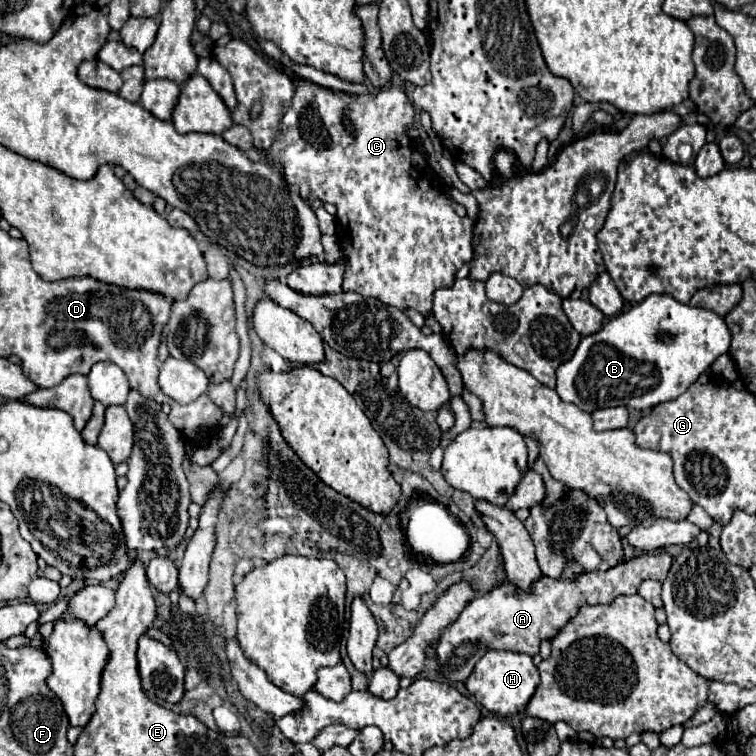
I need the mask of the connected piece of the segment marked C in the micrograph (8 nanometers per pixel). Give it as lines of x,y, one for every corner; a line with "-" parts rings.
300,81
294,91
290,109
280,121
280,131
272,147
266,151
290,185
298,185
304,201
320,199
338,207
340,243
344,245
346,275
344,291
374,297
384,305
398,309
412,307
422,315
432,311
432,293
438,287
450,287
456,271
472,259
472,227
474,221
458,217
448,197
434,189
412,163
412,149
400,141
410,141
404,133
414,123
414,107
404,91
396,87
380,89
368,95
348,95
324,89
312,81

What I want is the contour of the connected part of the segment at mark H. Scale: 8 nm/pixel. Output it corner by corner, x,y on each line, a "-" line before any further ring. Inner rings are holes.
488,651
476,663
472,675
466,679
466,689
470,695
474,695
474,699
484,709
510,719
526,709
530,697
538,687
538,681
540,681
540,675
530,655
512,653
512,651

